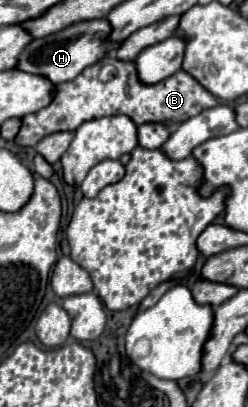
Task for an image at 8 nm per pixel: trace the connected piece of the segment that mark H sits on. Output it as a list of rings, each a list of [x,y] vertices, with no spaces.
[[[92,19],[92,21],[74,23],[54,35],[30,41],[30,45],[26,45],[26,49],[22,49],[16,69],[24,71],[24,73],[32,73],[32,75],[42,75],[48,81],[54,81],[54,85],[64,83],[64,81],[72,81],[86,67],[90,67],[100,57],[108,55],[112,49],[118,47],[116,43],[108,41],[108,33],[110,33],[110,25],[106,19]]]

